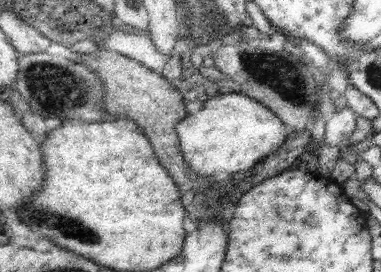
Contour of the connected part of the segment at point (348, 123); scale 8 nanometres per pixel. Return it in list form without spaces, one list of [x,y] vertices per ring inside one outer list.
[[[348,106],[344,110],[336,112],[326,125],[325,145],[349,147],[354,141],[358,117],[359,115]]]

